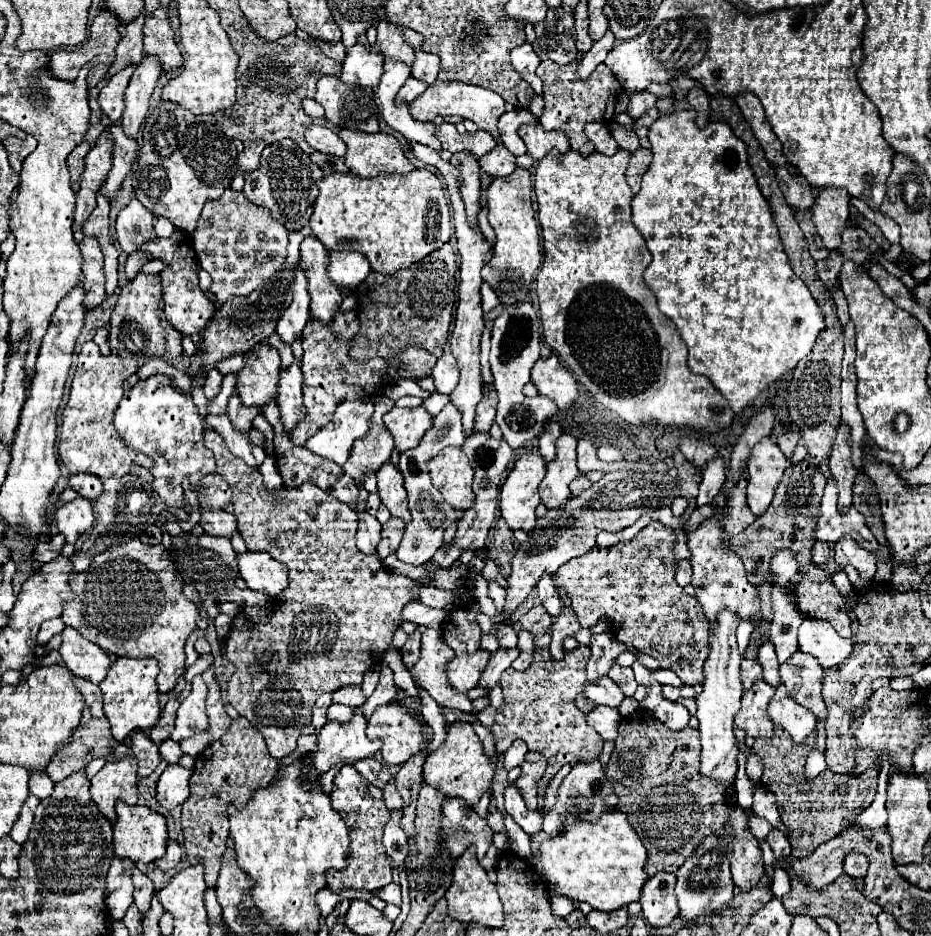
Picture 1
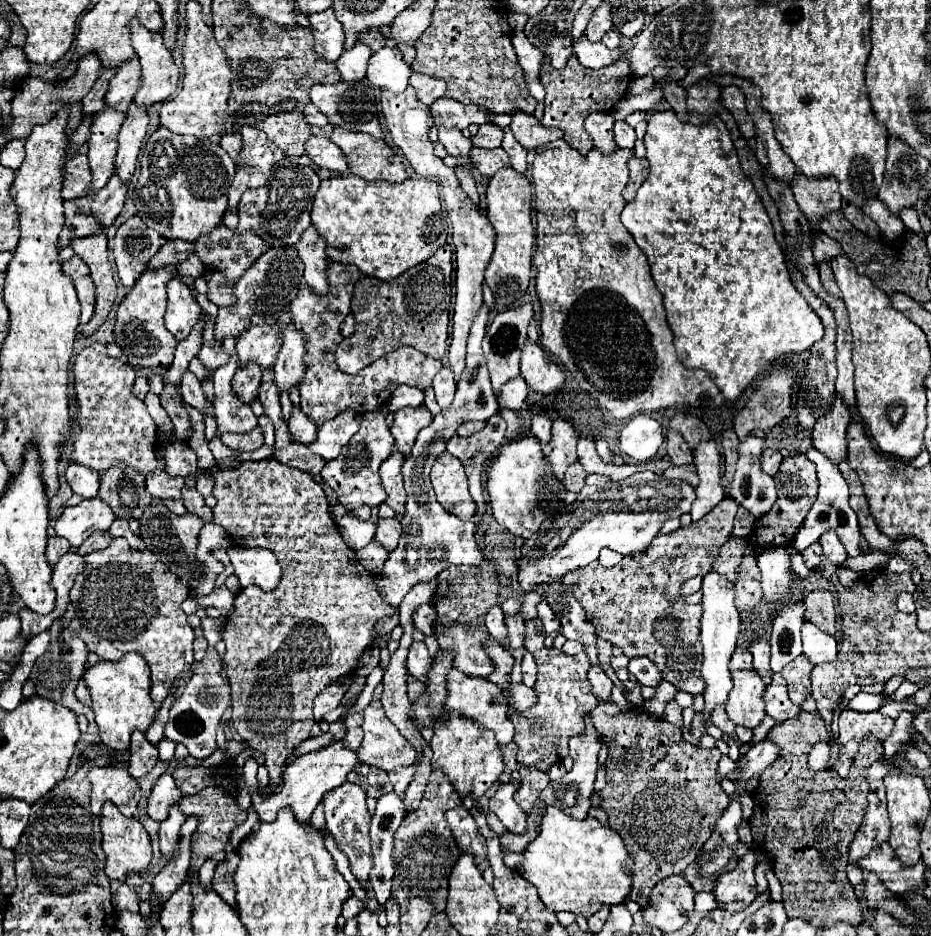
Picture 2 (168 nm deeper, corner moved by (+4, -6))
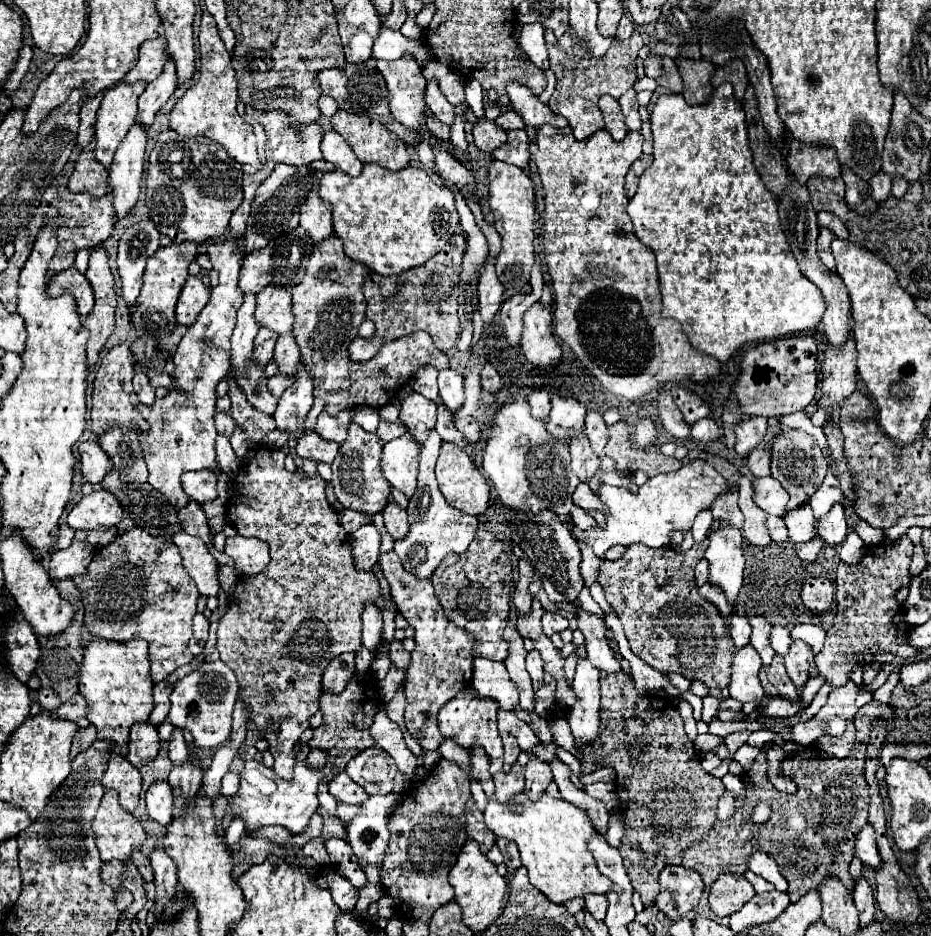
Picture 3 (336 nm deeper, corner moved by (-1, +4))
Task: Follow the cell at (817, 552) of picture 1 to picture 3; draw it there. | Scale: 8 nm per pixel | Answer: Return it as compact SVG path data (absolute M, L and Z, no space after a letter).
M813 537L813 539L807 541L807 543L797 543L797 545L795 545L795 553L797 553L803 561L815 561L817 555L819 555L819 551L823 549L823 545L825 545L825 541L823 541L821 537Z

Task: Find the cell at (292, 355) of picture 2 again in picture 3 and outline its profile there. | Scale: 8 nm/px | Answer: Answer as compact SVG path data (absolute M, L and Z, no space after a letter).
M303 363L297 365L293 375L293 385L285 389L277 411L273 413L277 427L291 431L297 437L303 435L303 419L313 405L313 377Z

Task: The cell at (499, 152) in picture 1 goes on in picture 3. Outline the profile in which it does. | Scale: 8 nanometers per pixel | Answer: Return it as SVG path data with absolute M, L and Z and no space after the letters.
M483 119L473 125L473 139L475 139L473 143L479 151L493 153L493 149L499 149L505 143L507 131L501 129L499 125L495 125L495 121Z

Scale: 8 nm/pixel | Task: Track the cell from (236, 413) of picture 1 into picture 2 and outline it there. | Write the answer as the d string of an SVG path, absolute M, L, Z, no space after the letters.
M248 363L248 367L242 367L236 371L232 389L236 391L240 401L252 403L256 399L258 387L260 387L260 377L262 377L262 371L260 371L260 367L256 367L256 363Z

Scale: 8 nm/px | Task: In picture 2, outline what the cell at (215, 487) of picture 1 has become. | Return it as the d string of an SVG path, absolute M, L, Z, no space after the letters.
M206 471L200 473L198 479L196 479L196 489L198 489L198 493L204 495L204 497L208 497L208 495L212 495L212 487L214 487L212 475L208 475Z

